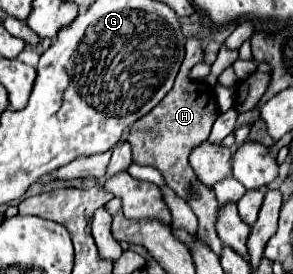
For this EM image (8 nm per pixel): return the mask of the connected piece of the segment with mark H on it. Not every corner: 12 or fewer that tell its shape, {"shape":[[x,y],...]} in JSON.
{"shape":[[188,38],[172,92],[132,124],[132,160],[158,168],[220,256],[216,194],[188,164],[218,116],[214,88],[188,80]]}

